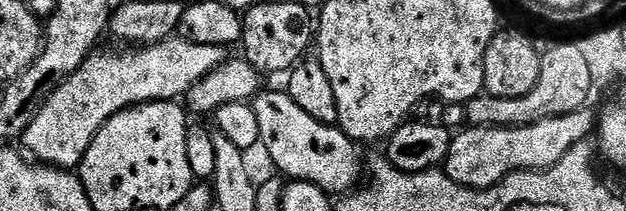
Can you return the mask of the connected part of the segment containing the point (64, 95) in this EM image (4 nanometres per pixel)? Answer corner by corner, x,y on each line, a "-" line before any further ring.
180,37
136,49
117,50
121,51
94,51
67,81
50,90
48,99
23,136
24,150
36,162
47,167
80,168
87,149
91,149
91,141
95,141
95,133
99,133
111,117
141,103
180,100
227,59
224,47
199,45

